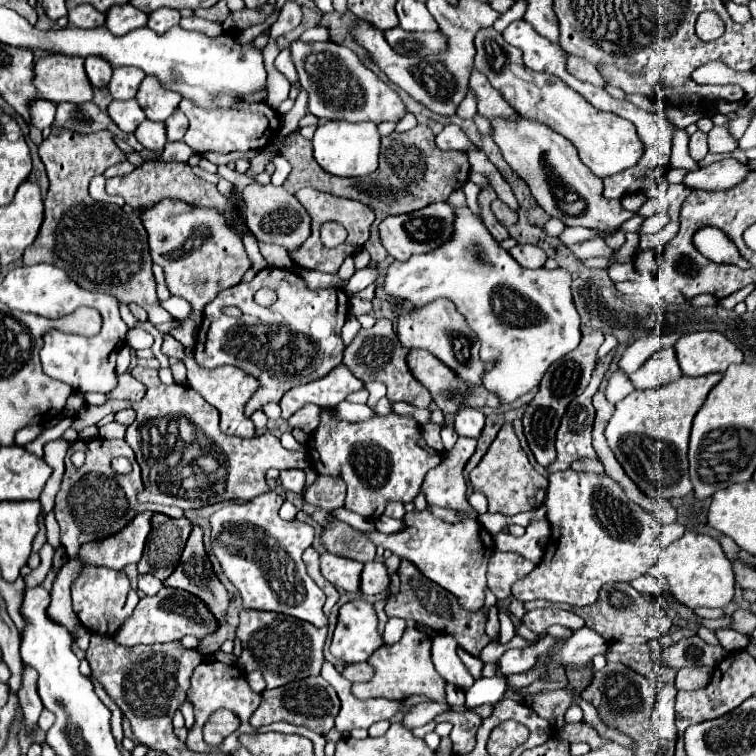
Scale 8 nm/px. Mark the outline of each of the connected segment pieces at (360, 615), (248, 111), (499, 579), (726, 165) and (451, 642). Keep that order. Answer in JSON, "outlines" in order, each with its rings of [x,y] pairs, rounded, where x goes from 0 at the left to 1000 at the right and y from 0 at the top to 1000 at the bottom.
{"outlines":[[[[467,792],[451,800],[448,821],[440,837],[438,864],[456,877],[478,877],[507,853],[499,835],[499,811],[493,798]]],[[[242,131],[237,144],[250,157],[250,171],[245,176],[245,189],[253,192],[255,200],[287,200],[287,202],[306,202],[306,200],[340,200],[348,197],[369,173],[369,149],[358,144],[353,136],[313,136],[311,142],[300,144],[271,144],[258,139],[255,134]]],[[[655,729],[644,750],[644,776],[660,795],[668,795],[676,787],[676,774],[697,763],[705,753],[708,747],[684,731]]],[[[956,210],[948,216],[940,216],[935,221],[925,221],[919,226],[911,226],[903,237],[903,245],[911,250],[930,250],[930,253],[959,253],[975,239],[983,239],[985,231],[993,224],[985,216],[978,216],[975,210]]],[[[590,837],[578,839],[570,845],[570,870],[578,890],[602,903],[610,911],[620,911],[626,906],[626,896],[603,864],[606,851],[601,843]]]]}

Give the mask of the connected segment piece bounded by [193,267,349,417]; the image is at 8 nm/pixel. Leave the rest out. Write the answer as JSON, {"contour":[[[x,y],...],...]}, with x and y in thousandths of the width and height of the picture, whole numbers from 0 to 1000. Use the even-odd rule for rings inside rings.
{"contour":[[[353,353],[343,358],[332,374],[316,374],[292,385],[271,406],[271,422],[255,467],[266,485],[284,488],[292,483],[308,483],[343,504],[343,515],[332,522],[324,538],[324,549],[332,552],[348,533],[366,533],[385,512],[425,501],[451,483],[456,462],[451,451],[451,433],[459,419],[462,393],[454,382],[409,382],[401,366],[390,358]],[[345,380],[366,385],[369,396],[364,403],[345,406],[335,398],[337,385]],[[300,403],[316,406],[321,417],[316,422],[300,419],[295,414],[295,406]]]}

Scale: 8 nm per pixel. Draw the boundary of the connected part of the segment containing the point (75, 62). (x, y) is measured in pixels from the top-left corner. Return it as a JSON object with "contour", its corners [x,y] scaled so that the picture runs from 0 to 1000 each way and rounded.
{"contour":[[[62,73],[46,83],[44,102],[54,131],[70,136],[115,136],[123,131],[123,112],[110,91],[110,75]]]}

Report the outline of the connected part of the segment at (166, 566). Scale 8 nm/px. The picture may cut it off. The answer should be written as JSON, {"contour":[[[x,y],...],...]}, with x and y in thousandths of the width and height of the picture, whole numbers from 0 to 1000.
{"contour":[[[205,679],[202,681],[202,705],[197,708],[197,716],[192,721],[192,731],[184,742],[184,761],[200,758],[208,766],[221,766],[239,737],[239,726],[245,724],[245,716],[253,705],[253,689],[226,687],[221,681]]]}

